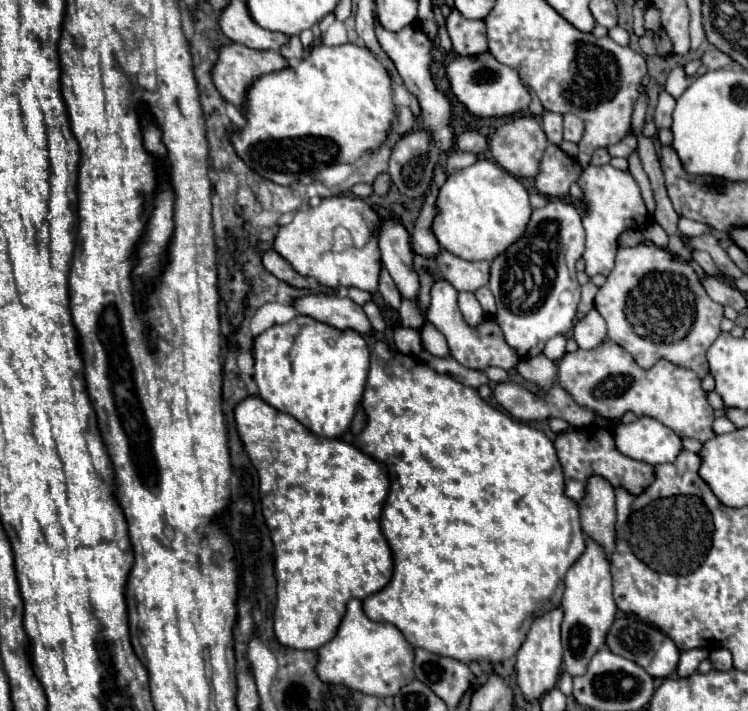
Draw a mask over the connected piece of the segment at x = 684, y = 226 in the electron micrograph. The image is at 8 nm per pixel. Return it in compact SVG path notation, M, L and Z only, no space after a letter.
M686 217L680 219L678 229L680 229L680 233L682 233L684 237L698 237L698 235L710 233L710 227L708 227L708 225L698 223L698 221L692 221L692 219L686 219Z

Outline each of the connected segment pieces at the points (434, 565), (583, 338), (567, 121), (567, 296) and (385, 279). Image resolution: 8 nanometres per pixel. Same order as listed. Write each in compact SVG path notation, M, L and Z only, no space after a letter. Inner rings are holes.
M376 343L372 351L370 375L368 375L362 407L368 415L368 425L358 435L358 441L354 441L354 445L362 449L364 453L368 453L370 457L386 463L388 467L390 493L386 497L380 525L394 553L394 575L390 583L382 591L370 595L364 601L364 613L372 621L396 625L402 631L402 635L410 641L410 645L422 647L434 655L454 657L456 661L462 661L462 663L490 661L496 665L496 663L508 661L512 655L518 653L520 645L526 639L526 633L530 631L532 621L560 605L562 593L564 593L564 575L586 549L584 533L580 527L578 503L566 497L564 493L564 473L556 457L554 443L542 431L528 427L526 423L514 421L504 411L490 407L484 399L480 399L476 389L464 387L452 377L436 373L434 369L426 367L426 363L422 363L418 357L402 355L398 351L392 353L390 347L384 343Z
M592 307L582 319L574 325L574 339L580 349L592 349L598 347L606 339L606 321L598 313L596 307Z
M566 113L564 115L564 139L572 141L572 143L578 143L582 139L582 133L584 133L582 119L572 115L572 113Z
M552 199L546 207L534 209L528 223L526 235L514 243L506 253L492 261L490 271L490 291L496 297L496 317L506 343L522 357L540 355L546 341L564 335L572 329L576 307L580 301L580 285L576 281L574 263L584 253L584 227L580 211L564 203L562 199ZM516 255L516 261L514 261ZM524 259L542 259L542 285L536 287L530 267ZM528 283L528 289L526 289Z
M382 267L382 275L380 275L380 287L378 287L378 291L380 291L380 295L382 295L382 299L384 299L384 303L388 305L388 307L392 307L392 309L400 309L400 301L402 301L402 297L400 297L400 293L398 293L398 289L396 289L396 285L394 285L394 281L392 281L392 277L388 275L388 271Z

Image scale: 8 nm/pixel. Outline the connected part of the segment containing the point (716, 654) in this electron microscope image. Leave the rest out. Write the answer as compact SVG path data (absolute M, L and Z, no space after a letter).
M716 649L710 653L710 661L714 665L714 669L718 671L728 671L732 669L732 653L728 649Z

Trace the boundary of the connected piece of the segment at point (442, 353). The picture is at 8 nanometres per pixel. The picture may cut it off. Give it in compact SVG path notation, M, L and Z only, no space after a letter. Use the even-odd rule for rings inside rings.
M424 323L422 343L424 343L424 349L430 351L434 357L450 357L450 349L444 335L436 327L432 327L432 323Z

